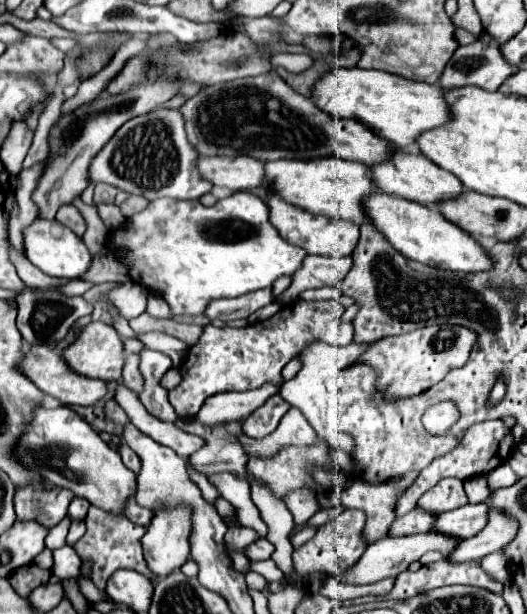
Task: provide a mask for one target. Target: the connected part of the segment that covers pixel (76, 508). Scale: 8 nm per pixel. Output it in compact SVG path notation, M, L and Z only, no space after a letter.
M75 497L75 499L71 501L71 505L69 505L69 511L67 511L69 519L71 519L71 521L83 521L85 515L87 515L87 507L89 507L89 503L87 503L85 499Z

